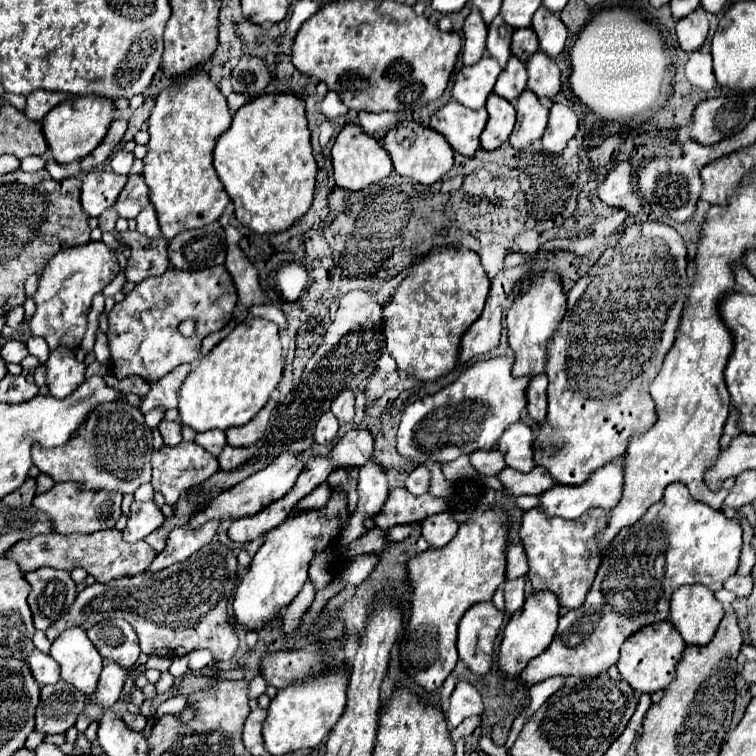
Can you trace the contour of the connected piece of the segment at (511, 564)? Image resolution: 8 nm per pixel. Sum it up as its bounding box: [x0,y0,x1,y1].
[506,543,528,579]

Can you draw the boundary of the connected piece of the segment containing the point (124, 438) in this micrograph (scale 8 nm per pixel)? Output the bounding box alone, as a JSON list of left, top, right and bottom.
[32,399,152,493]

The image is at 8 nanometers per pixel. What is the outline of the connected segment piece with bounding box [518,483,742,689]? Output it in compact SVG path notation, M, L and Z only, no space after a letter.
M668 485L662 501L654 503L646 515L632 527L624 527L602 555L596 579L586 595L582 607L572 609L560 617L558 631L544 653L534 657L520 673L518 681L522 689L528 689L550 677L576 677L594 679L618 663L622 643L646 625L664 621L670 609L672 593L682 585L706 585L710 591L720 591L722 583L736 573L738 555L742 549L742 527L736 521L726 519L720 511L698 503L690 497L684 485Z

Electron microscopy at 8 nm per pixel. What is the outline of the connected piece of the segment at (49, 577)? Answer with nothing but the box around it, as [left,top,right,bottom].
[26,569,76,631]

